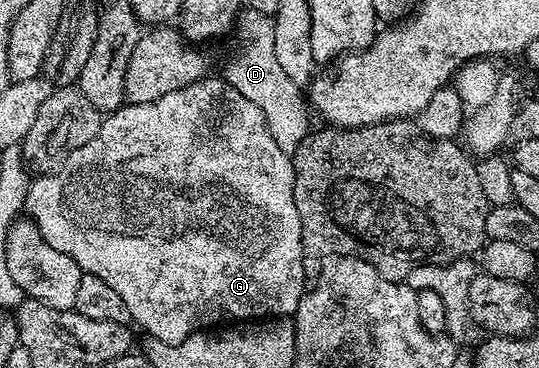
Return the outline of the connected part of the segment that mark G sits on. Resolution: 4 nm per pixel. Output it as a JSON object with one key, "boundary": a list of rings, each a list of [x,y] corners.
{"boundary":[[[206,75],[202,80],[190,83],[178,91],[170,91],[170,95],[154,99],[154,103],[125,103],[107,114],[101,120],[100,130],[90,143],[78,147],[60,161],[55,171],[45,172],[29,184],[23,205],[23,212],[38,227],[42,239],[46,239],[50,247],[54,247],[54,251],[70,255],[70,259],[74,259],[74,263],[78,263],[83,272],[98,275],[98,279],[106,282],[122,299],[122,303],[126,303],[126,311],[130,311],[132,321],[140,324],[148,337],[162,339],[162,343],[171,345],[178,344],[191,333],[219,326],[229,319],[239,323],[253,319],[287,318],[295,314],[298,303],[306,292],[306,250],[302,239],[302,223],[298,219],[298,207],[294,207],[294,171],[291,156],[274,143],[262,111],[254,103],[250,103],[241,92],[236,91],[223,76],[212,76]]]}

